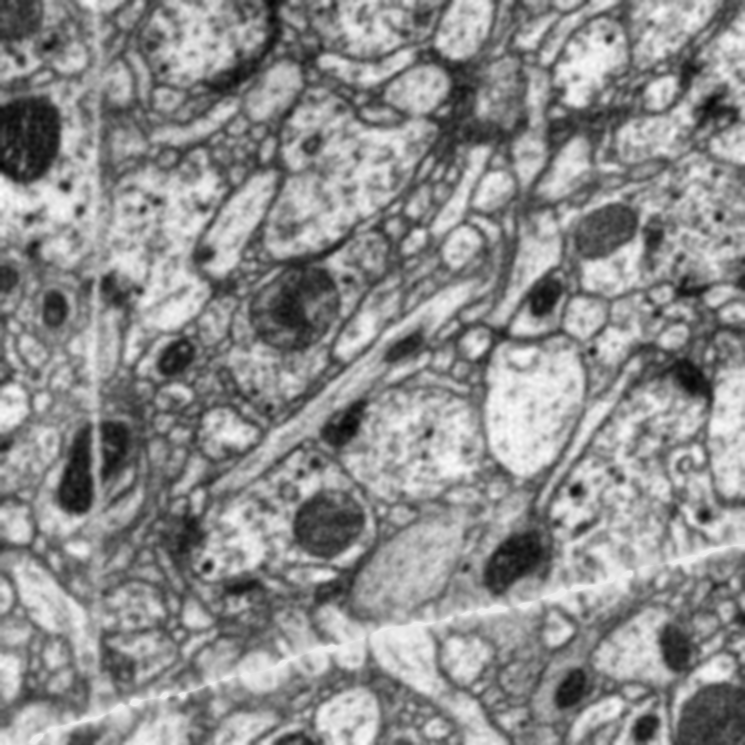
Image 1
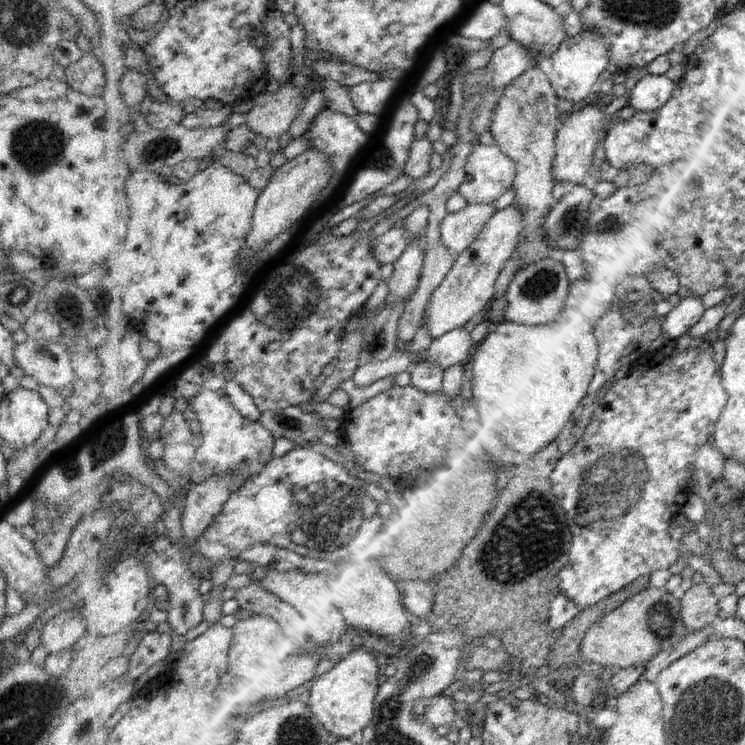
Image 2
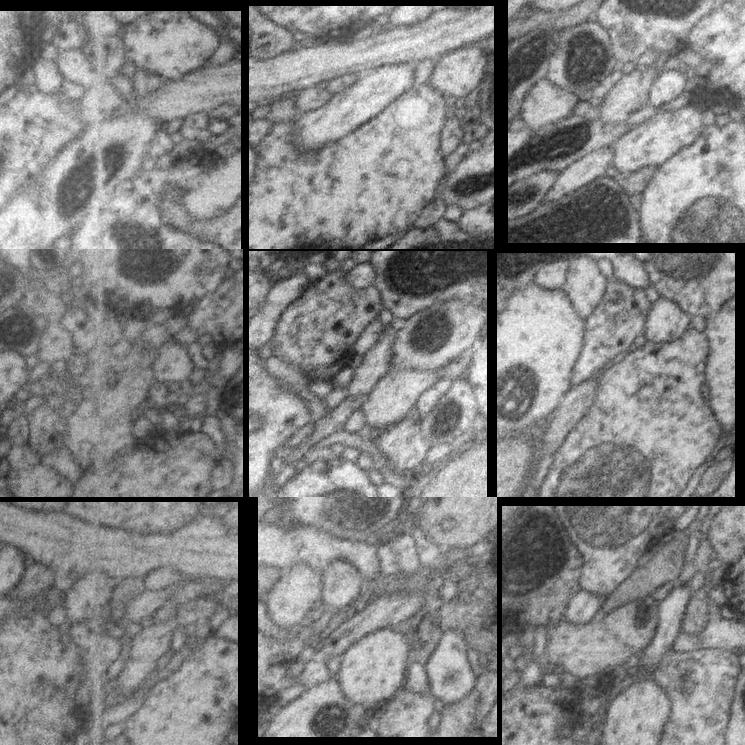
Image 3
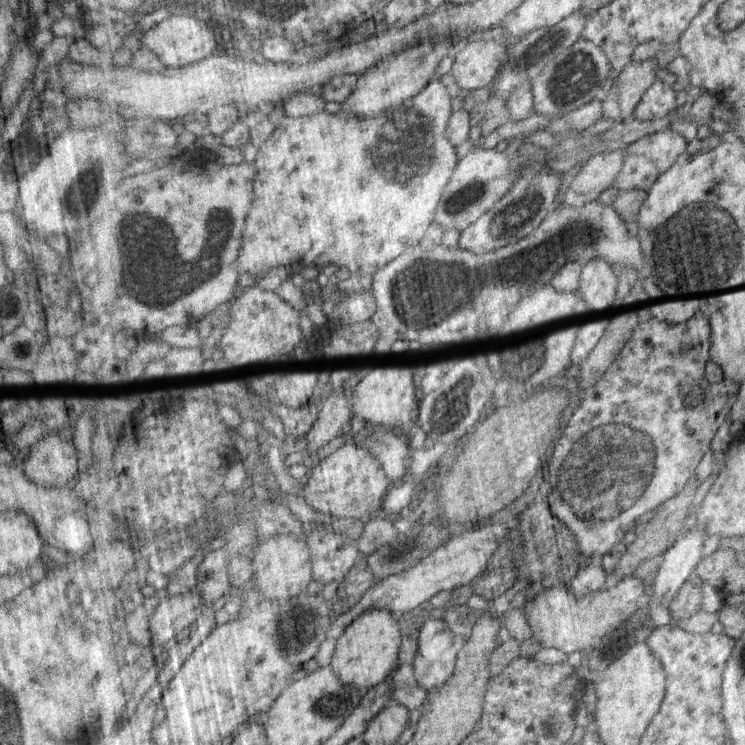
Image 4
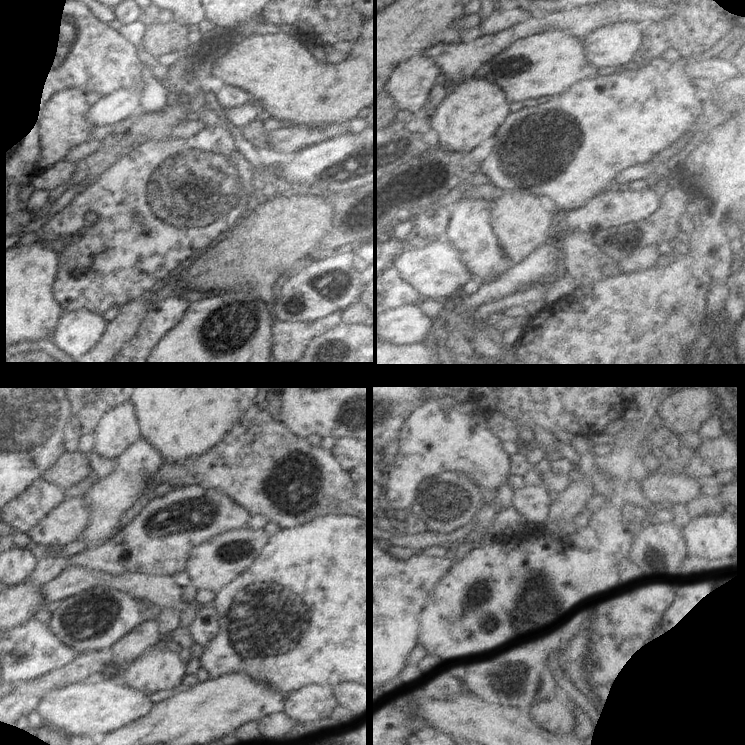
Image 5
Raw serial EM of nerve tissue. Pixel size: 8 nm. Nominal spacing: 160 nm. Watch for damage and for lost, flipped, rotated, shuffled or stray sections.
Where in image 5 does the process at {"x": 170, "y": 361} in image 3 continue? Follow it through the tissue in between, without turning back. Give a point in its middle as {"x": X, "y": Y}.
{"x": 532, "y": 501}

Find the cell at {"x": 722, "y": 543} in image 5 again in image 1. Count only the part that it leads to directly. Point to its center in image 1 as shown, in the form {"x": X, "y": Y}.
{"x": 5, "y": 408}

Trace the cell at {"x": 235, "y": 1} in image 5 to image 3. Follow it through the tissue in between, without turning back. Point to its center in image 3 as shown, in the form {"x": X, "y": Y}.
{"x": 638, "y": 716}

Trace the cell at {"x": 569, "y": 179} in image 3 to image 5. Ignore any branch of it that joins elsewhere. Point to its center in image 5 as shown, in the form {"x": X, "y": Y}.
{"x": 63, "y": 524}

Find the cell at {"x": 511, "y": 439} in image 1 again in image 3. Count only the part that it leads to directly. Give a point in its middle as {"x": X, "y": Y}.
{"x": 519, "y": 374}

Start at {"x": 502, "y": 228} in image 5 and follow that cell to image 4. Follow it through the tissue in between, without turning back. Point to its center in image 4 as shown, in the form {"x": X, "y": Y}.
{"x": 284, "y": 566}

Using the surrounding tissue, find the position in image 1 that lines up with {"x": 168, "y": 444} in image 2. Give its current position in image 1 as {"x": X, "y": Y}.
{"x": 179, "y": 453}

